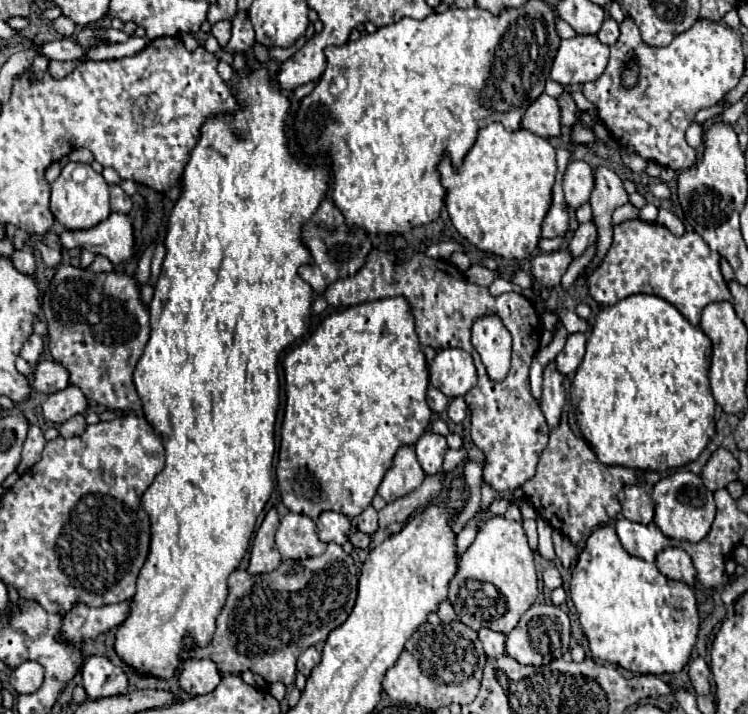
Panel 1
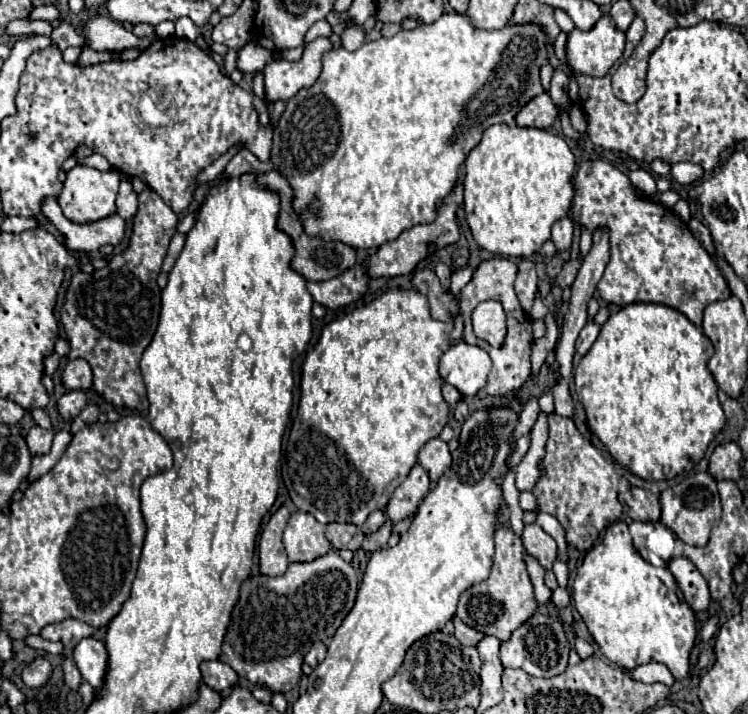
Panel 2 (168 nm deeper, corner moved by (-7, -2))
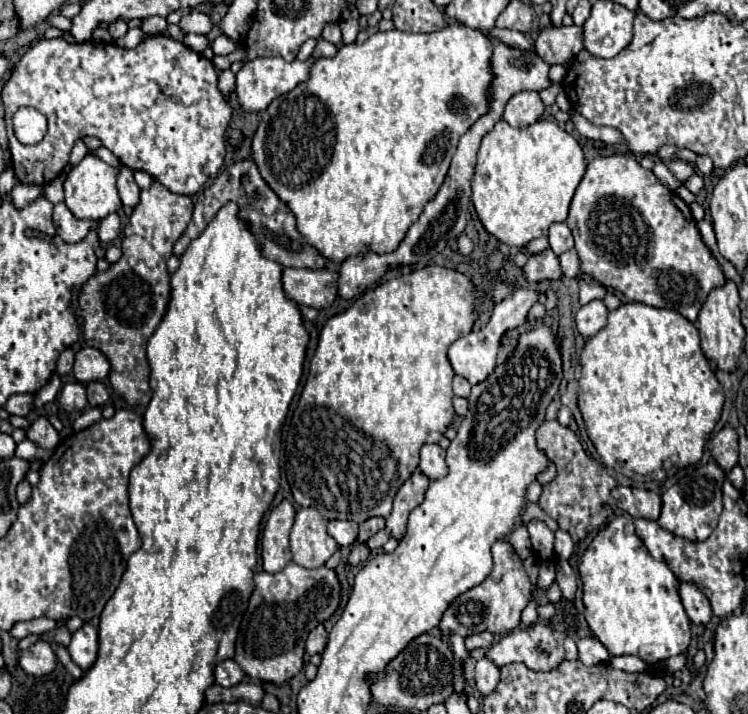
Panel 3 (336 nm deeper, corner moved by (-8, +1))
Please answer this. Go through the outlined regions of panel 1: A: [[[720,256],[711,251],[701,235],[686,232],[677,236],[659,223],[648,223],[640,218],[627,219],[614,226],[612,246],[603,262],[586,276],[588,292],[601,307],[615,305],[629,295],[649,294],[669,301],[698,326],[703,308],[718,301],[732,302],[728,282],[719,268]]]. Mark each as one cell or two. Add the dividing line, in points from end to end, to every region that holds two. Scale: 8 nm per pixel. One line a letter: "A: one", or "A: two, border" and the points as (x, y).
A: one

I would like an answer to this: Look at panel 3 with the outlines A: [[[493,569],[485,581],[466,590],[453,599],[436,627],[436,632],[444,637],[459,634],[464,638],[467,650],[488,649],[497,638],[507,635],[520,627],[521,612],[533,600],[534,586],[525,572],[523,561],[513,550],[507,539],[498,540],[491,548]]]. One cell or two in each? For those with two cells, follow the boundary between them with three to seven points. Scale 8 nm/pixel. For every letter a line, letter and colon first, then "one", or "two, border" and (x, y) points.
A: two, border (495, 637), (488, 630), (485, 630), (469, 634), (464, 638)

